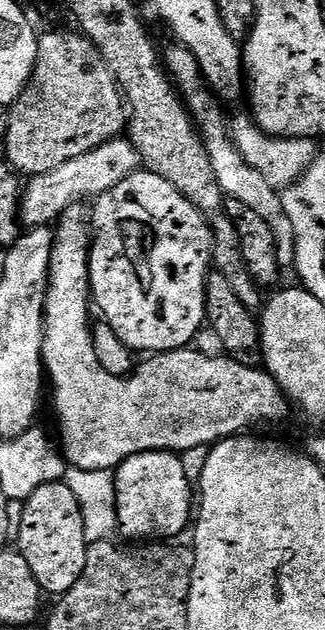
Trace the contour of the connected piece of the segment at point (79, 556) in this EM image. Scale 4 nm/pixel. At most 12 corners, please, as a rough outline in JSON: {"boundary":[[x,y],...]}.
{"boundary":[[67,482],[38,486],[18,516],[18,551],[41,593],[86,570],[82,506]]}

